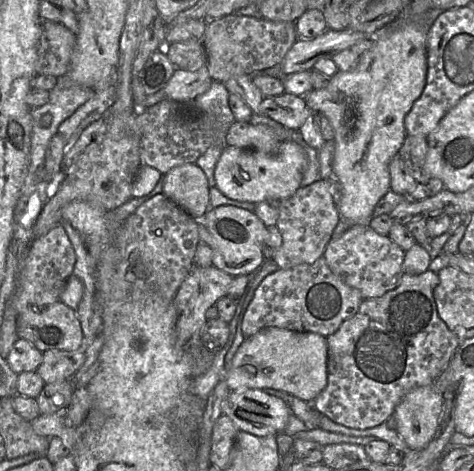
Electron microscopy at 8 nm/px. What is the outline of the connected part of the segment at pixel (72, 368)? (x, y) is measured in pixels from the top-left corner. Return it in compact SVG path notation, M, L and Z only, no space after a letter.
M84 349L77 351L49 350L43 353L43 361L37 374L45 384L71 379L86 359Z

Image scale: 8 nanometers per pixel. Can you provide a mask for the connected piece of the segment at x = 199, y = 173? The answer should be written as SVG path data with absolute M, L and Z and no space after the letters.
M195 163L174 167L165 174L162 193L195 220L210 209L210 187L205 173Z

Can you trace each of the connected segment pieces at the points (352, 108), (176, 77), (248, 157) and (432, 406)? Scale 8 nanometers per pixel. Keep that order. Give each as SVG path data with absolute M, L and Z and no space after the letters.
M407 10L403 14L394 20L391 24L385 26L379 30L373 37L372 46L366 50L357 66L350 71L340 71L338 70L333 76L329 78L329 82L326 87L321 89L315 89L304 95L304 100L307 107L316 114L323 114L330 121L334 129L334 156L332 162L332 169L334 177L342 184L343 196L338 205L338 211L342 218L349 220L352 225L369 225L369 222L373 217L374 208L378 201L390 190L390 172L389 164L391 160L399 153L399 150L405 140L407 135L405 129L405 117L407 113L411 110L413 103L419 98L426 84L427 77L427 29L424 25L418 22L421 17L410 17Z
M207 65L196 71L177 68L163 89L166 93L166 98L184 102L206 92L212 82Z
M292 141L282 142L276 154L226 146L214 171L215 187L227 198L241 202L280 202L291 197L300 187L308 160L304 148Z
M434 385L412 389L395 407L396 431L411 451L421 451L439 426L444 397Z

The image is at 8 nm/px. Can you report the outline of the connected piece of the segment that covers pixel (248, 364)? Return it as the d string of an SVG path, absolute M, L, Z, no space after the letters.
M277 327L260 330L246 338L234 355L223 379L230 392L246 389L273 389L313 403L328 381L326 337Z

